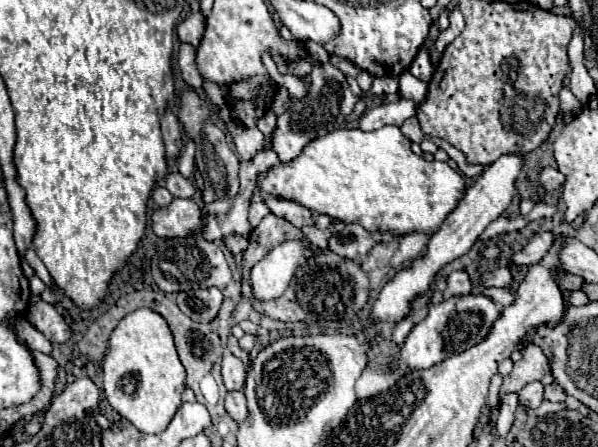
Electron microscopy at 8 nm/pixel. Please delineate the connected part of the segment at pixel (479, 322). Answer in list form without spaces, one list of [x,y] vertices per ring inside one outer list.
[[[467,294],[467,296],[451,296],[439,304],[429,306],[429,314],[421,320],[405,340],[401,348],[401,366],[409,366],[415,370],[429,368],[451,356],[453,352],[463,352],[487,338],[495,318],[499,318],[501,308],[485,294]]]

